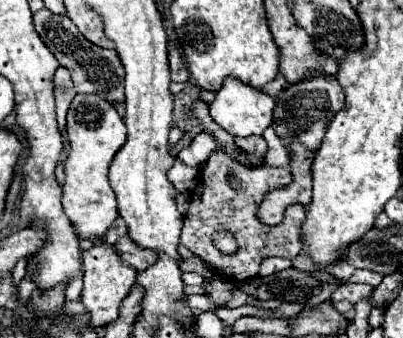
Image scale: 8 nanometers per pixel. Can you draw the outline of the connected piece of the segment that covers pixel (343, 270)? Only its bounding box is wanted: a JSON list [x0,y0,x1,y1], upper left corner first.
[324,263,356,280]

